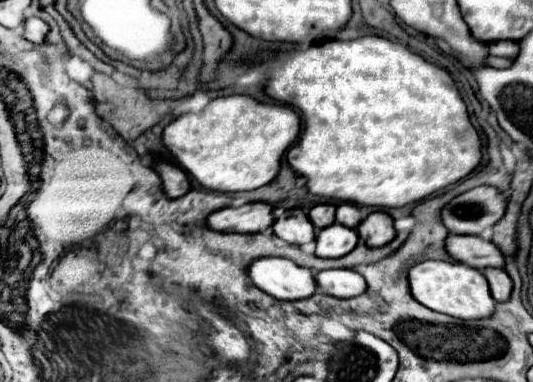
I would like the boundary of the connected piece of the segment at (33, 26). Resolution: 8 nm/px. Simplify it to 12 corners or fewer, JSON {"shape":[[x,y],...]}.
{"shape":[[41,18],[25,20],[25,40],[41,44],[49,26]]}

